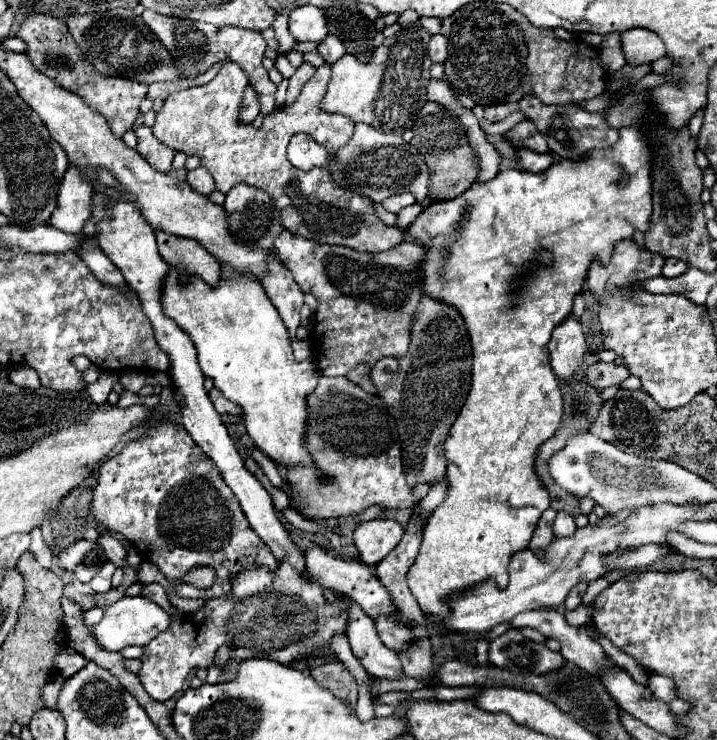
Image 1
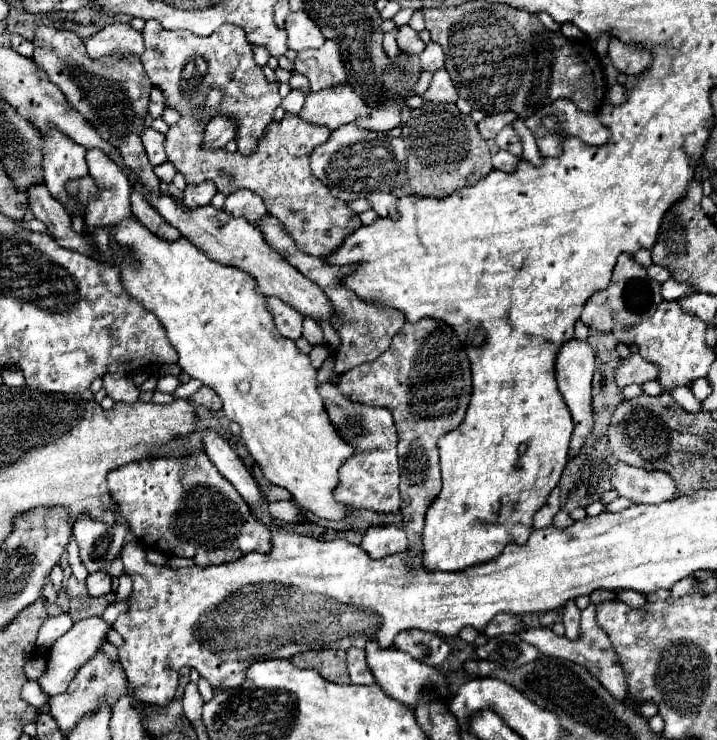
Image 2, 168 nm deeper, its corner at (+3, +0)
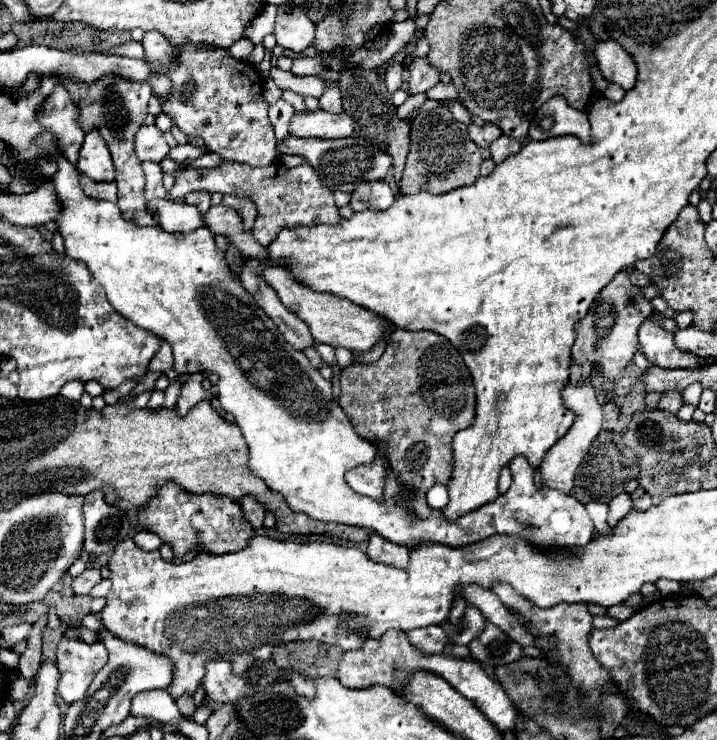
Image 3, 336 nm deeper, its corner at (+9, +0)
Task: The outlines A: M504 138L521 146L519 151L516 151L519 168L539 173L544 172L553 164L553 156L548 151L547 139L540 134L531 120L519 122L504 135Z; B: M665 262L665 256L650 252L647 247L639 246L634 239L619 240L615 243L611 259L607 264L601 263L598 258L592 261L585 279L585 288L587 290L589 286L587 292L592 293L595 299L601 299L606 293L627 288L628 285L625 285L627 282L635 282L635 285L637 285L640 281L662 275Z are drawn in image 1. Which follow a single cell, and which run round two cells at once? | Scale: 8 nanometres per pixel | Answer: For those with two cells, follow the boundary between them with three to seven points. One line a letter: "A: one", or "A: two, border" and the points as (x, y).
A: two, border (521, 148), (533, 149), (539, 152), (548, 151)
B: one

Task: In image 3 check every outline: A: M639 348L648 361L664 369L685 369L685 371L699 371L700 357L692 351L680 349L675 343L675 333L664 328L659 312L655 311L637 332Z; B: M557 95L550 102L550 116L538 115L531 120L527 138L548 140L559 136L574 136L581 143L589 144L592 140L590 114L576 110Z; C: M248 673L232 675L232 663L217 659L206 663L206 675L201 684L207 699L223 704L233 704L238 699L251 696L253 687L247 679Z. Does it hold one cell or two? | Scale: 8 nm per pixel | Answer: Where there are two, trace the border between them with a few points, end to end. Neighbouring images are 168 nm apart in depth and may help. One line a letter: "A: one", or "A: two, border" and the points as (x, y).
A: one
B: one
C: one

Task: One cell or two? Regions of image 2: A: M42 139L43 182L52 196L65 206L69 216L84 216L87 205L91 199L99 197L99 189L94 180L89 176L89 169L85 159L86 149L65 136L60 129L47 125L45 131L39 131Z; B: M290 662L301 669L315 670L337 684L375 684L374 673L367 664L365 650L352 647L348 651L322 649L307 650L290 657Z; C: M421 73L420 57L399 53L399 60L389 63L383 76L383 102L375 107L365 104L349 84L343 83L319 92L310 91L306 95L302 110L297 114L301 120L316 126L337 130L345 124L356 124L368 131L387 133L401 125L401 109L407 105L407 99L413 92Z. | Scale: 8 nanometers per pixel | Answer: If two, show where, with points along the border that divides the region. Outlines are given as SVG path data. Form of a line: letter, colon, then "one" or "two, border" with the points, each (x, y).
A: two, border (88, 175), (70, 179), (65, 184), (65, 190), (76, 200), (67, 209)
B: two, border (347, 651), (346, 669), (351, 682)
C: one

